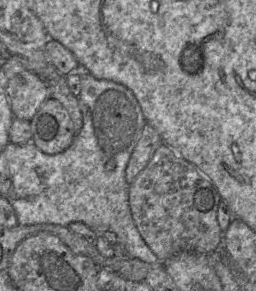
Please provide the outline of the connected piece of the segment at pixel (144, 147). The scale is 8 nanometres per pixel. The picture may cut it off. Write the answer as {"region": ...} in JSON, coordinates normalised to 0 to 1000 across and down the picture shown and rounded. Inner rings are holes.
{"region":[[[570,423],[547,478],[512,526],[496,577],[492,622],[508,632],[531,605],[570,574],[590,540],[621,502],[637,491],[629,467],[598,433]]]}

